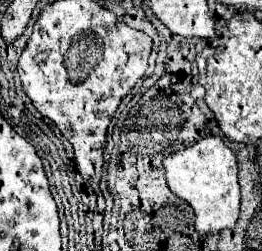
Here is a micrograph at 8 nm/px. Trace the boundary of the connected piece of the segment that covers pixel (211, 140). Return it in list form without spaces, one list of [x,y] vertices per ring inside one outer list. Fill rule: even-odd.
[[[206,135],[184,151],[172,153],[164,159],[166,183],[170,191],[184,199],[196,215],[196,231],[200,235],[218,233],[222,229],[236,227],[238,207],[240,207],[240,187],[238,187],[238,165],[236,155],[224,143],[220,135]]]

